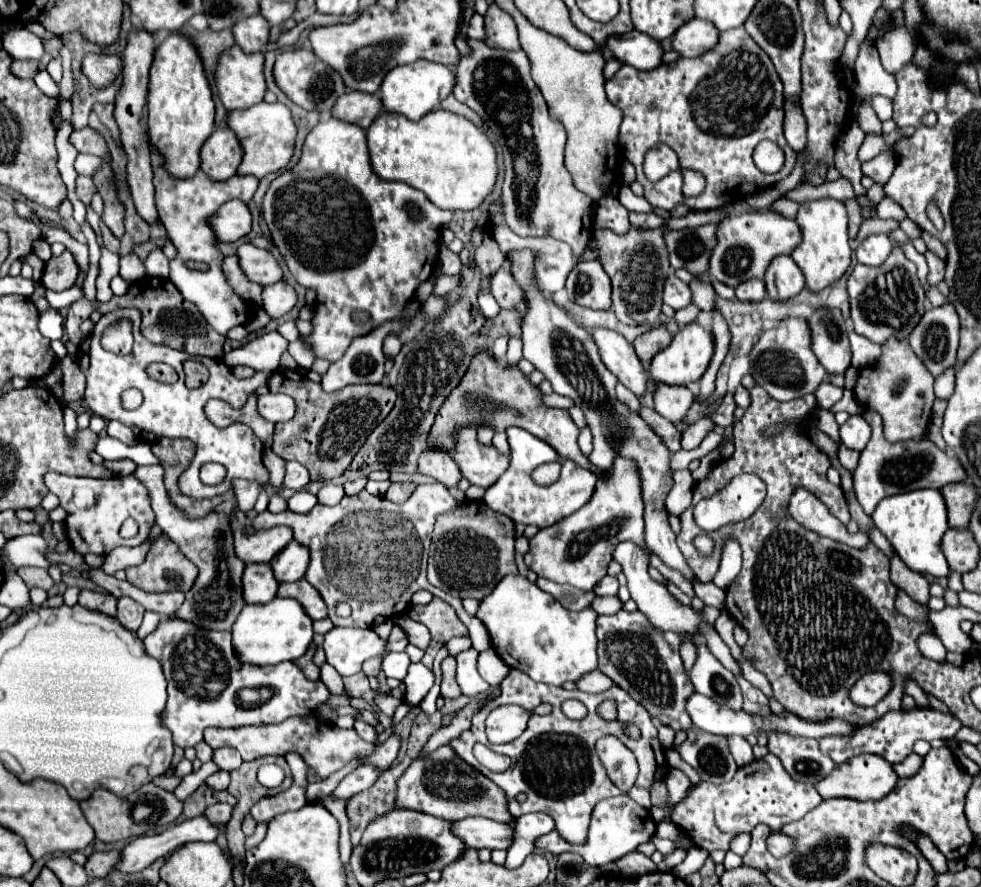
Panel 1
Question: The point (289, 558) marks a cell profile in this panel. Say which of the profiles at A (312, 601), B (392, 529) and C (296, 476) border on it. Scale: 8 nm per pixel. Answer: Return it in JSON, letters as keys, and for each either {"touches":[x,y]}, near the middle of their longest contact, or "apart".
{"A":{"touches":[291,582]},"B":{"touches":[307,551]},"C":"apart"}

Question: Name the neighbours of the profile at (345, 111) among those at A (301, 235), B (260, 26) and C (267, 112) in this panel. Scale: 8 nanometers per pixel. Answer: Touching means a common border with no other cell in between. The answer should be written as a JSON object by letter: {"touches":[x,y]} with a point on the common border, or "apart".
{"A":{"touches":[347,122]},"B":"apart","C":"apart"}

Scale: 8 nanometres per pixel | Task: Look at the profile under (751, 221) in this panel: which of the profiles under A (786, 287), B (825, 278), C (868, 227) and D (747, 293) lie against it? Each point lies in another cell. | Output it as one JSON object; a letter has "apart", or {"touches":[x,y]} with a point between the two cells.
{"A":{"touches":[772,261]},"B":{"touches":[801,236]},"C":"apart","D":{"touches":[749,280]}}

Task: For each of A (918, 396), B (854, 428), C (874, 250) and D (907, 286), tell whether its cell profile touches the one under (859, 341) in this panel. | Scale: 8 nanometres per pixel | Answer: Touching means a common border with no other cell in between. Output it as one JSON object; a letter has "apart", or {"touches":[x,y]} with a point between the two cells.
{"A":{"touches":[876,363]},"B":"apart","C":"apart","D":{"touches":[867,338]}}

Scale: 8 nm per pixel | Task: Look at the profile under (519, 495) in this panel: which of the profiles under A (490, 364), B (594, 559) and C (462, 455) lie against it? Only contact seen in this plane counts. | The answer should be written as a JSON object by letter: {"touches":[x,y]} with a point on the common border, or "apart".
{"A":{"touches":[550,446]},"B":{"touches":[577,510]},"C":{"touches":[502,474]}}

